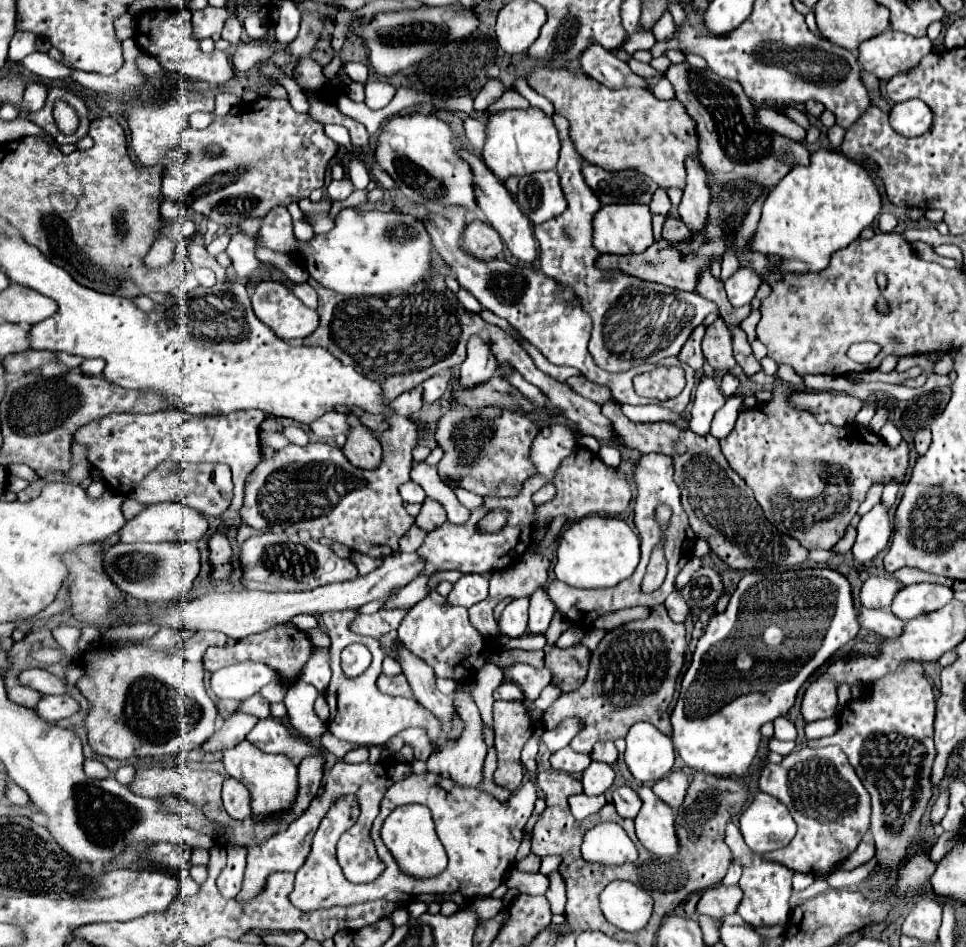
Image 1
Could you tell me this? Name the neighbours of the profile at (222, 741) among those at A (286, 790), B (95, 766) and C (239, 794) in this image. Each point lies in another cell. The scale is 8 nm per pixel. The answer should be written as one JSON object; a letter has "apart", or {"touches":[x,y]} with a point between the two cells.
{"A":{"touches":[233,746]},"B":"apart","C":"apart"}

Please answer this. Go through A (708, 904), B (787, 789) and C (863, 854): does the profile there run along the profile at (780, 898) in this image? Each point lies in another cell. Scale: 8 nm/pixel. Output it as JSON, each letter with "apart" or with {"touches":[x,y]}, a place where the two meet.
{"A":{"touches":[741,897]},"B":{"touches":[777,863]},"C":"apart"}

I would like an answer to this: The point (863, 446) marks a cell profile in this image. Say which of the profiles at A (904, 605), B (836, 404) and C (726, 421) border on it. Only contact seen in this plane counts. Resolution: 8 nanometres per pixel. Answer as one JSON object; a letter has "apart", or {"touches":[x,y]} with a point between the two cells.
{"A":"apart","B":{"touches":[814,414]},"C":{"touches":[732,430]}}

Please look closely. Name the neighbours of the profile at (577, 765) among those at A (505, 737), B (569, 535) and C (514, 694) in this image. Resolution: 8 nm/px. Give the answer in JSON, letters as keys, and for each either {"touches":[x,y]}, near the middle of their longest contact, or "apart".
{"A":"apart","B":"apart","C":"apart"}

